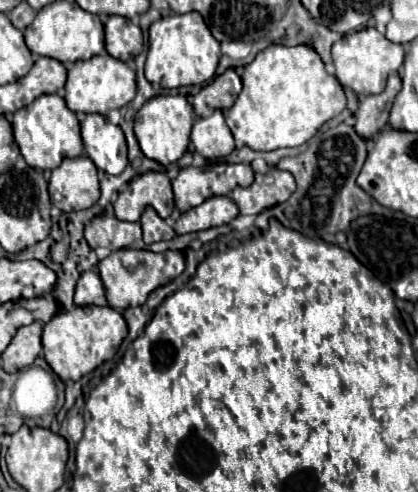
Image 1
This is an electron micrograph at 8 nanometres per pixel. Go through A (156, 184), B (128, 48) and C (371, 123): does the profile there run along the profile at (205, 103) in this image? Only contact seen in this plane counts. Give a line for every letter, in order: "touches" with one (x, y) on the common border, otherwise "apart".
A: apart
B: apart
C: apart

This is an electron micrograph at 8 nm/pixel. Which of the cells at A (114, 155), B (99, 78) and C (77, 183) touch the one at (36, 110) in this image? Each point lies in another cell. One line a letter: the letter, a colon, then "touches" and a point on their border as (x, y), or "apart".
A: touches (81, 136)
B: touches (68, 107)
C: touches (65, 159)

